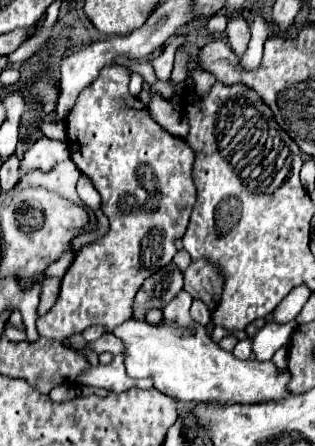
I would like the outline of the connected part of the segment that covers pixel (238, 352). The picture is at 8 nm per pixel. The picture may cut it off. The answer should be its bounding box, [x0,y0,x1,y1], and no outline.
[232,340,254,360]

